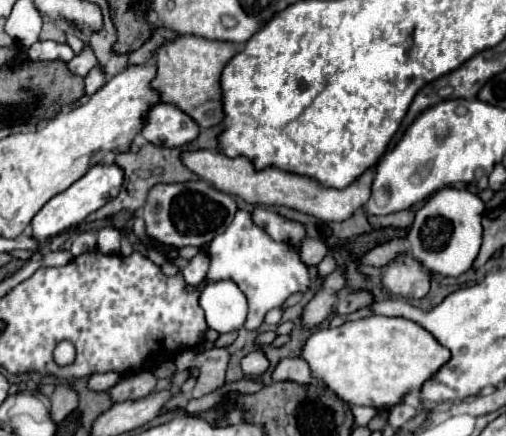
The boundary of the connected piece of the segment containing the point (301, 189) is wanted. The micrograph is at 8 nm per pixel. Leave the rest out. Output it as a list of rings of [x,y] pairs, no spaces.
[[[202,149],[202,151],[182,151],[180,155],[182,163],[196,173],[200,179],[204,177],[206,183],[210,183],[212,187],[216,187],[218,191],[224,191],[232,197],[240,197],[246,203],[252,205],[284,205],[284,207],[292,207],[298,209],[302,213],[308,213],[324,223],[334,223],[334,221],[344,221],[348,217],[352,217],[352,213],[362,207],[368,197],[370,197],[370,183],[374,177],[374,169],[368,169],[358,181],[354,181],[352,185],[348,185],[346,189],[326,189],[320,183],[316,183],[310,177],[302,177],[302,175],[292,175],[286,171],[280,171],[276,167],[268,167],[264,171],[256,171],[254,165],[246,159],[246,157],[226,157],[220,151],[212,151],[212,149]]]

